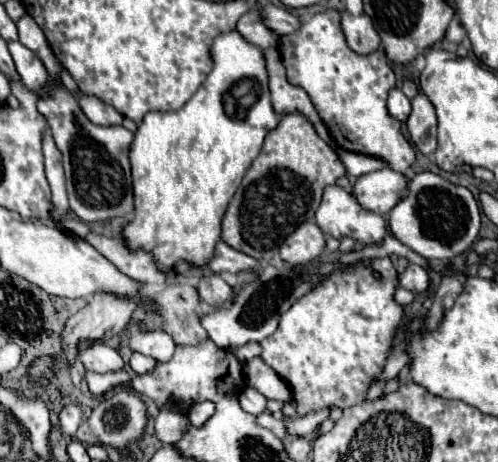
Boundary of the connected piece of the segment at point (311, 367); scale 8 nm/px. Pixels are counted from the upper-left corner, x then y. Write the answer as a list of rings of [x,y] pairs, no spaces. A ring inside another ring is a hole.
[[[372,258],[370,268],[366,268],[366,264],[358,264],[358,268],[352,270],[338,268],[338,272],[326,276],[322,284],[312,288],[280,316],[278,330],[260,342],[260,346],[264,352],[264,362],[290,386],[298,414],[324,408],[348,408],[366,400],[368,388],[384,370],[392,340],[404,318],[402,306],[394,300],[396,288],[398,274],[390,258]],[[374,272],[378,272],[380,278],[376,278]]]

